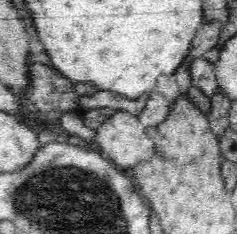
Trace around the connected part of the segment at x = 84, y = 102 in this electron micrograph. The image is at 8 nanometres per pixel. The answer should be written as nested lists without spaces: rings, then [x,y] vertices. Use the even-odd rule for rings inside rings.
[[[97,90],[94,95],[79,96],[79,109],[81,111],[91,110],[91,108],[112,108],[124,110],[129,114],[139,116],[147,104],[149,92],[142,94],[137,100],[131,100],[122,94],[116,92]]]

